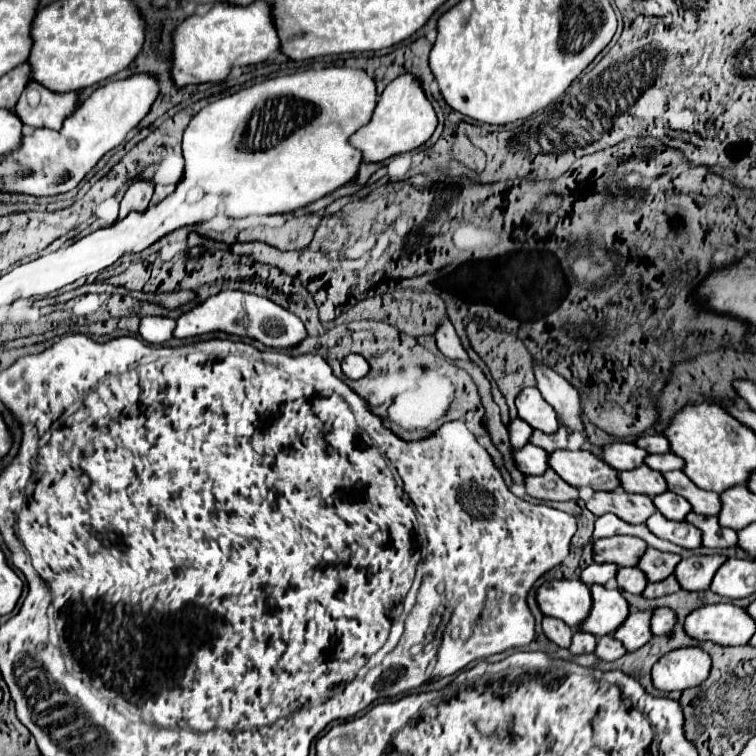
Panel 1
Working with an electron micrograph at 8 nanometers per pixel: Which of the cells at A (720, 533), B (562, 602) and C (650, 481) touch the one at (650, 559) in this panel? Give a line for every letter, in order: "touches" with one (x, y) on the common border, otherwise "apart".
A: apart
B: apart
C: apart

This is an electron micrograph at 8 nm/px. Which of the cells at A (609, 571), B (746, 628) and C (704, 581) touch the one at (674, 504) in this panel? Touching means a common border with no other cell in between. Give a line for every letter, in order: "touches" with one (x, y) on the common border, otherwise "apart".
A: apart
B: apart
C: apart

